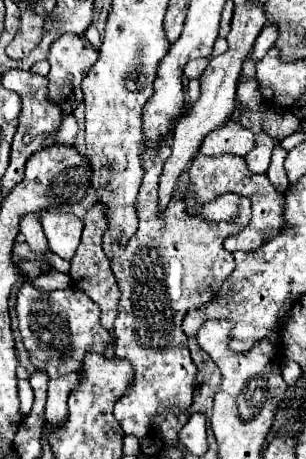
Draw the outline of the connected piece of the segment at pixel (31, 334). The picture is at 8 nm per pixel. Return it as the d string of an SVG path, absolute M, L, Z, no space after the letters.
M26 281L26 283L22 283L22 287L20 287L20 291L18 291L18 297L16 297L16 315L18 315L20 335L22 335L22 339L24 339L24 345L26 345L28 353L30 353L30 361L36 365L36 369L48 373L48 377L50 377L50 383L48 383L48 401L46 401L46 429L44 429L44 435L46 435L46 431L50 431L50 429L56 427L56 425L62 425L62 423L66 421L66 417L68 417L66 399L68 399L70 391L78 385L78 377L80 377L84 353L86 353L86 351L104 351L104 347L106 347L108 339L110 339L110 331L106 331L106 329L100 325L100 307L98 307L82 289L76 289L76 287L68 287L68 289L62 289L62 291L42 291L42 289L36 289L30 281Z

